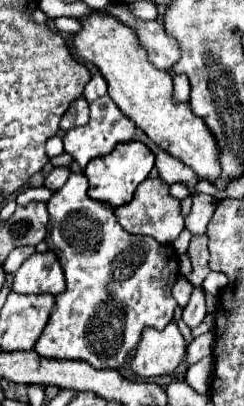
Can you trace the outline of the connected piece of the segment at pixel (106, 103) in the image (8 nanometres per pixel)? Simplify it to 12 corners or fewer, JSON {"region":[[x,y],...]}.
{"region":[[107,95],[89,103],[91,121],[69,129],[65,151],[85,169],[129,143],[135,125]]}

